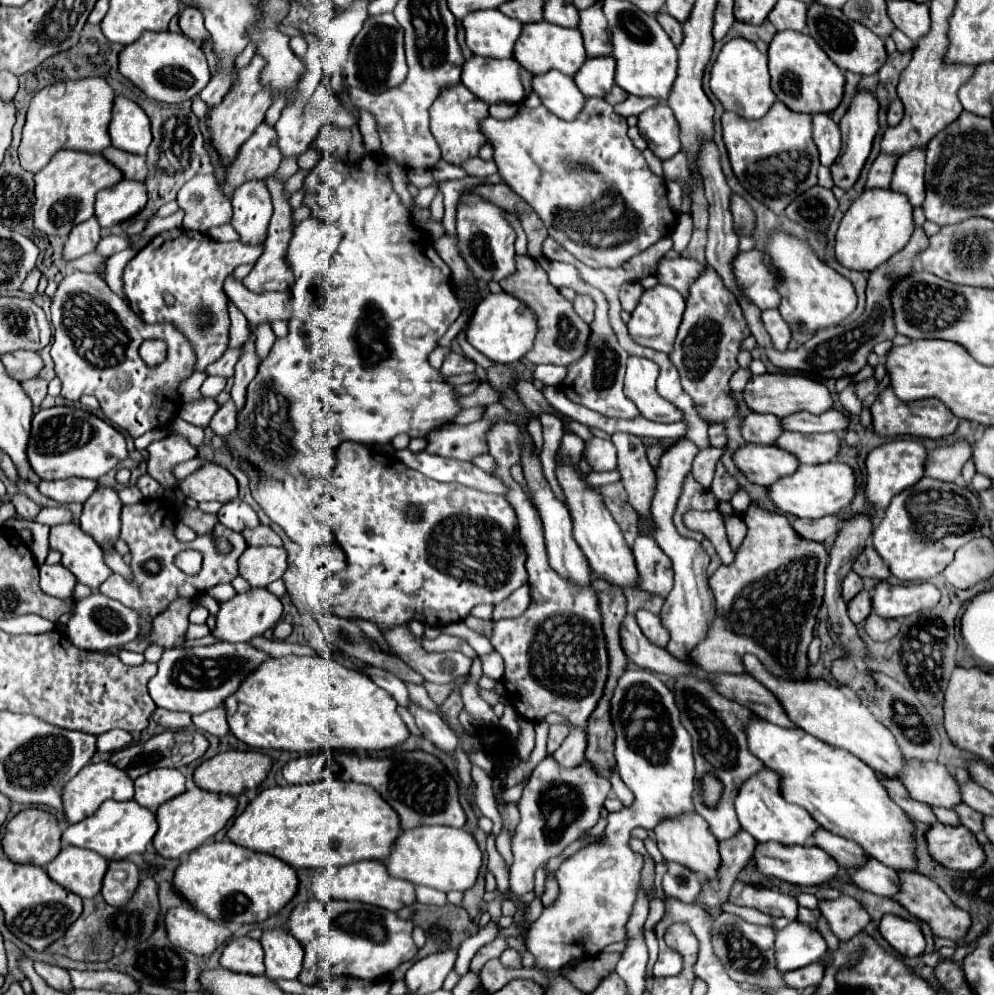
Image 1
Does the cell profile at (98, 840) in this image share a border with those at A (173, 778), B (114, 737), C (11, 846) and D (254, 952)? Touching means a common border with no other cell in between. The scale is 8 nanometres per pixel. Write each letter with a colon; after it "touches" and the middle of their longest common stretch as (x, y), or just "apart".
A: touches (143, 806)
B: apart
C: touches (61, 835)
D: apart

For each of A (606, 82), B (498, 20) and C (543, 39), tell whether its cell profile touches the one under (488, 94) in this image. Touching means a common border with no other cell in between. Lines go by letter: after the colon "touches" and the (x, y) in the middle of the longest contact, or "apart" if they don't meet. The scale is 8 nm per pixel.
A: apart
B: touches (492, 57)
C: touches (517, 61)

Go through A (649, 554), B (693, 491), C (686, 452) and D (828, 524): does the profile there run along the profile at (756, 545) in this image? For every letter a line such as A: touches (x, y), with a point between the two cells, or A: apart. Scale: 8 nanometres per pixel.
A: apart
B: apart
C: touches (708, 625)
D: touches (803, 538)

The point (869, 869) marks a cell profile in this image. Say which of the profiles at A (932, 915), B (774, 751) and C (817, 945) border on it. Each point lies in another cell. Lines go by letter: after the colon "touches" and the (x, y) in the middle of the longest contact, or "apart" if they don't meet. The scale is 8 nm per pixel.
A: touches (898, 883)
B: touches (881, 862)
C: apart

